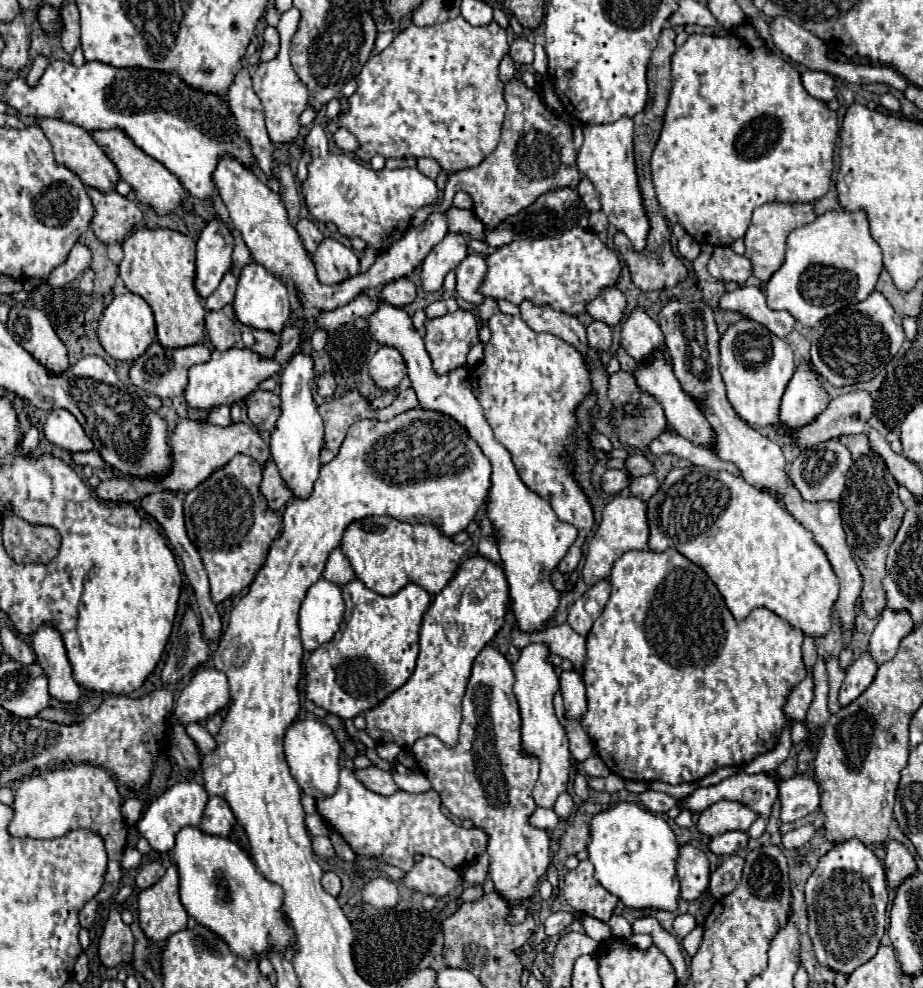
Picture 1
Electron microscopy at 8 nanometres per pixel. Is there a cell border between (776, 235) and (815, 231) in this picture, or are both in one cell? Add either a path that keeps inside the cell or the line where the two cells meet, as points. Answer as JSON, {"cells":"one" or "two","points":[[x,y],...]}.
{"cells":"two","points":[[764,284],[768,283],[773,273],[777,272],[784,263],[787,246],[786,240],[790,232],[800,228],[800,226],[810,224],[817,216]]}

